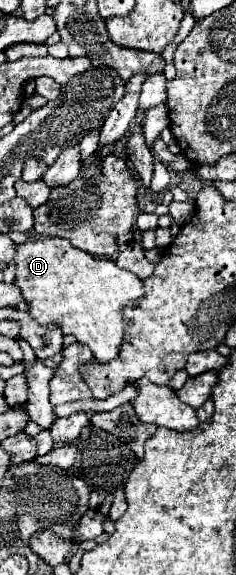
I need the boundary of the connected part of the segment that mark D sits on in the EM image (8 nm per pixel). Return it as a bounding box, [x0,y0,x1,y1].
[16,231,144,363]

